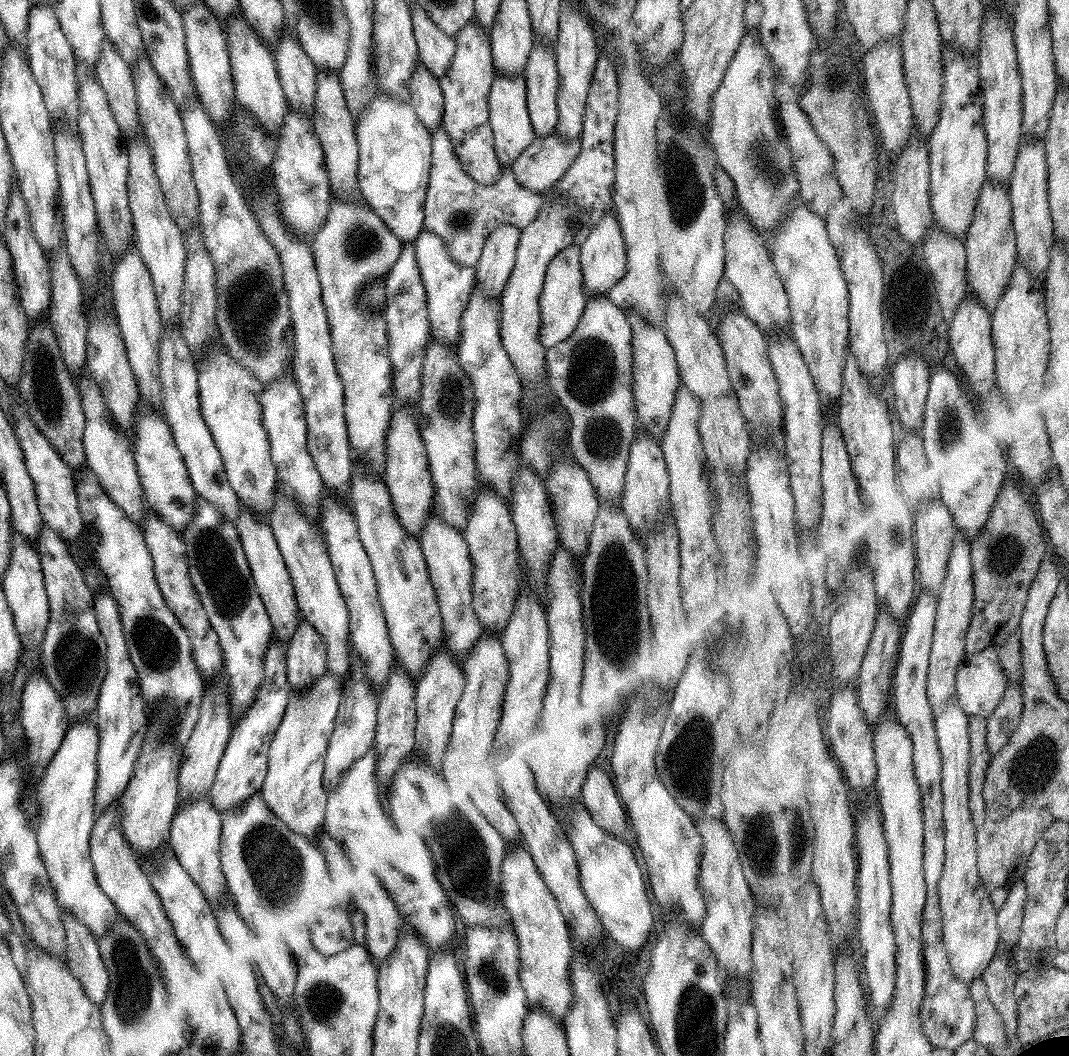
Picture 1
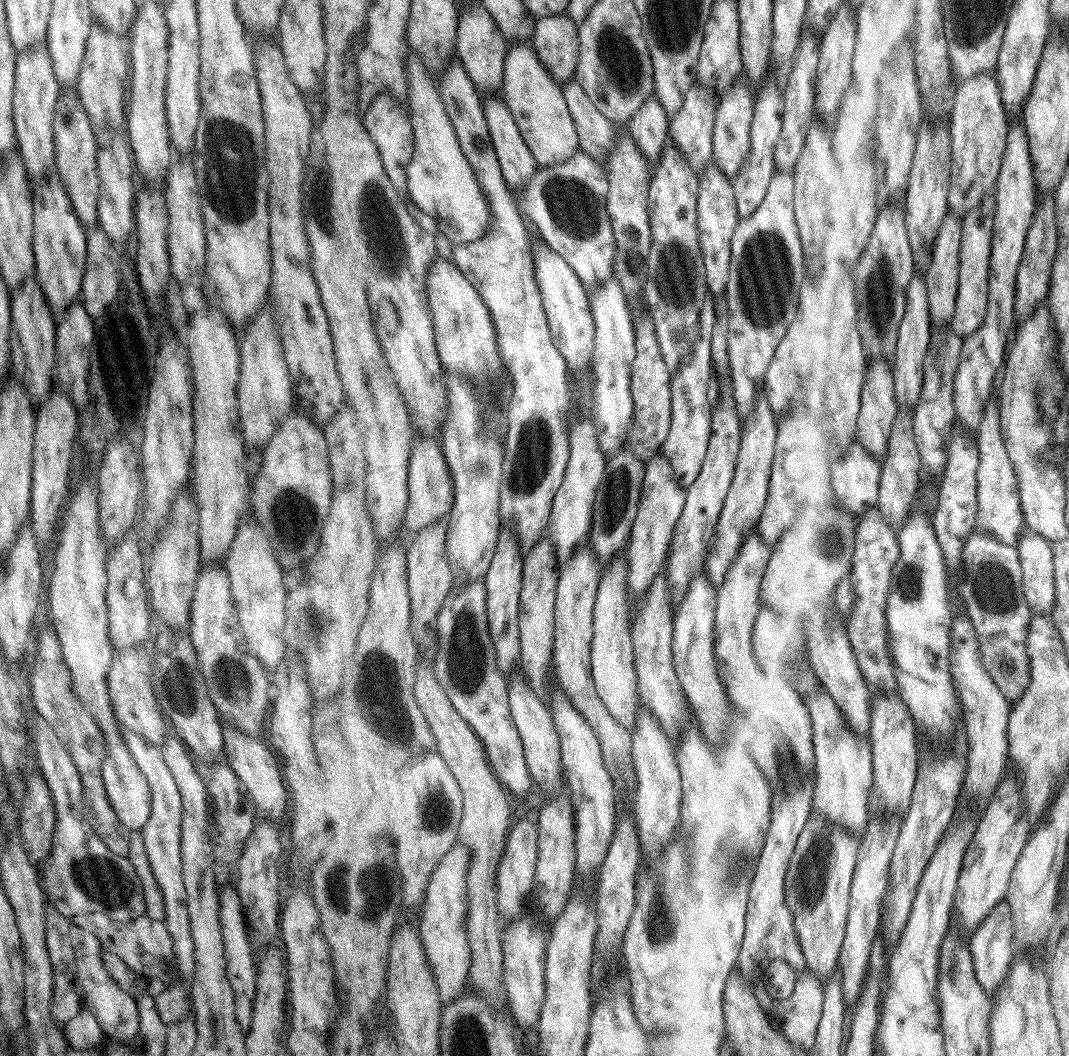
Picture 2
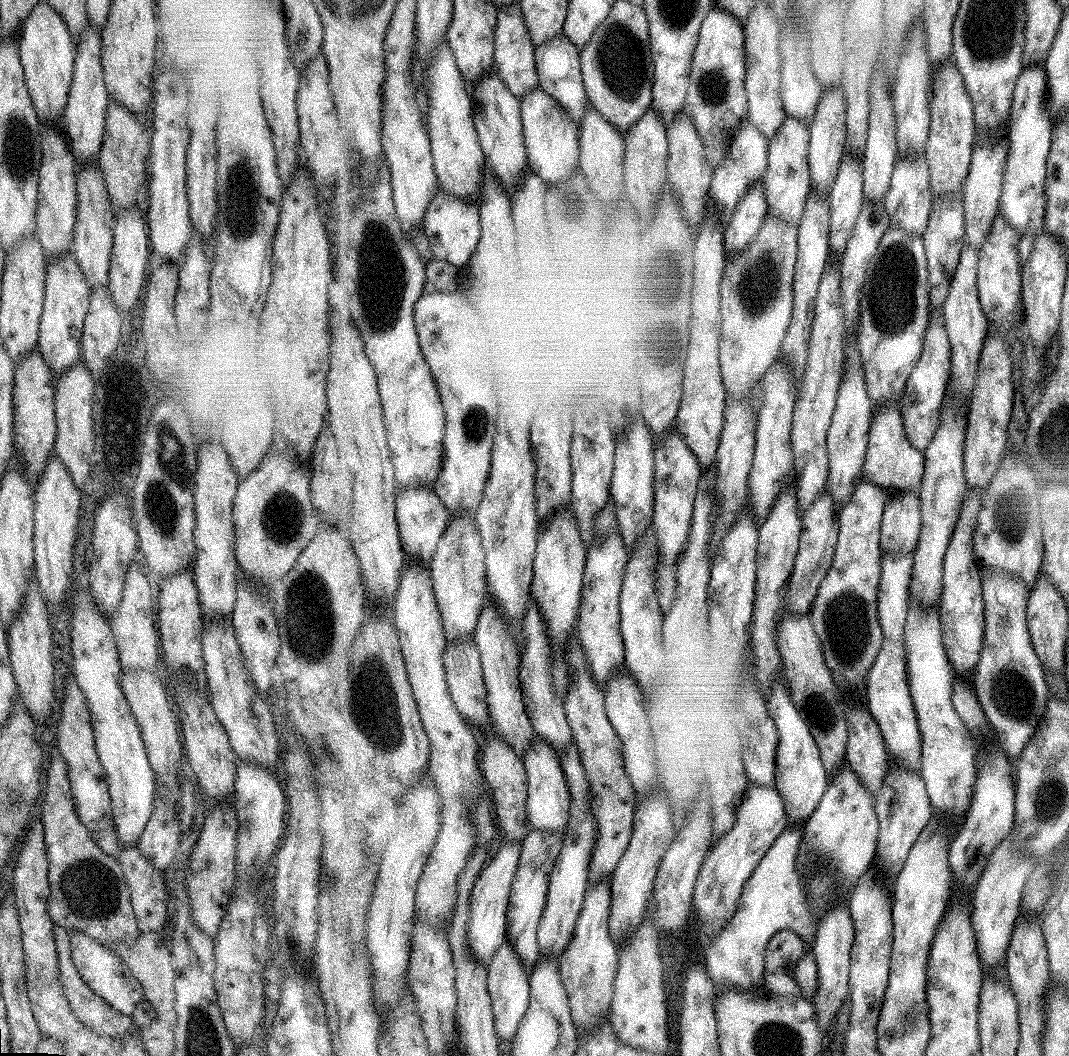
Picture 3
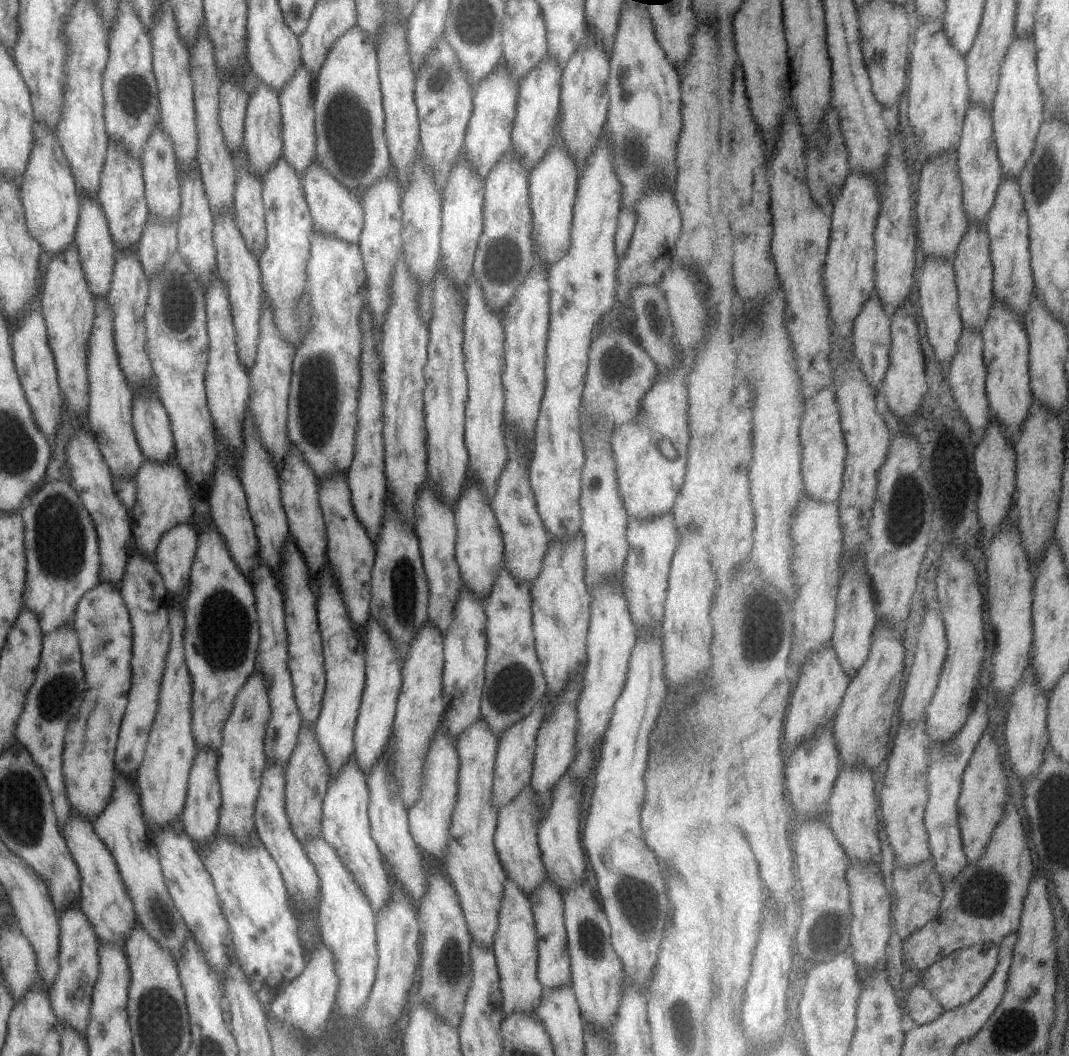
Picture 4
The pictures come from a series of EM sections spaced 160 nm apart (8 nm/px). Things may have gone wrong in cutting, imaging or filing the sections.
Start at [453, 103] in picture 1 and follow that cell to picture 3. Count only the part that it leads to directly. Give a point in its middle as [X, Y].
[552, 140]

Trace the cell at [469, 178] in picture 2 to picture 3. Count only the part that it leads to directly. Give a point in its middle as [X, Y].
[452, 226]

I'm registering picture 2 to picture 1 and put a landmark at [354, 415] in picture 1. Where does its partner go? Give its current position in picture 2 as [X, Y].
[698, 383]

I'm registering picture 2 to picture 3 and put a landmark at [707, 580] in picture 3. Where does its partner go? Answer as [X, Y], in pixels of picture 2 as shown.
[704, 552]

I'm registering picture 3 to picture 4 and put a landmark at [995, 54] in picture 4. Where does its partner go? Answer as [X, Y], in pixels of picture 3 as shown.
[73, 54]

